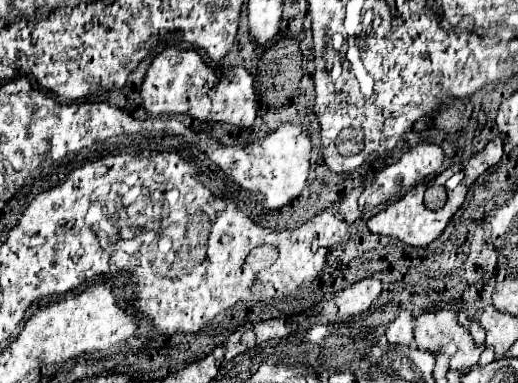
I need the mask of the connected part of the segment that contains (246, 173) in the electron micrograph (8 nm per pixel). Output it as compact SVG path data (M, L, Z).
M280 125L272 135L260 137L254 143L242 147L226 147L230 151L218 151L218 167L240 189L254 195L262 195L270 211L282 209L300 197L308 167L310 167L310 139L298 125Z

